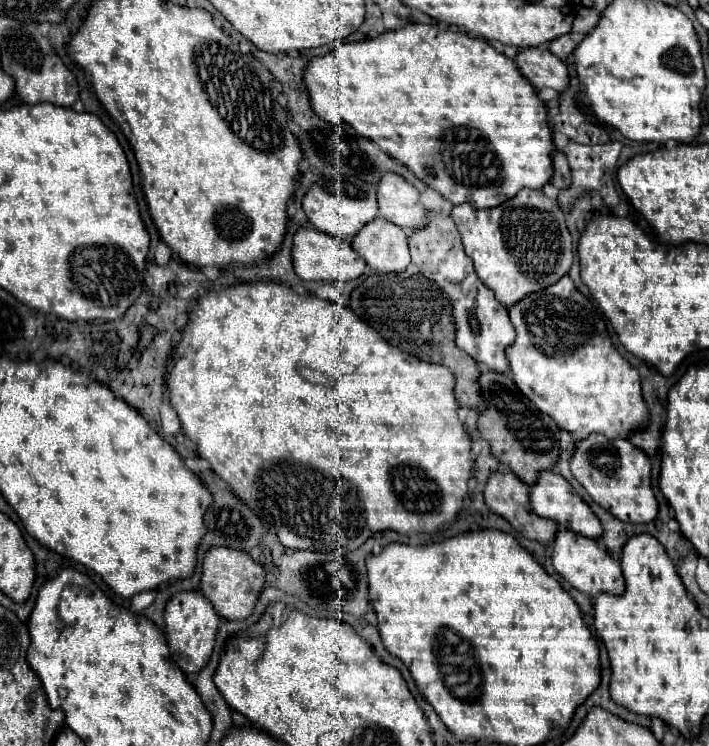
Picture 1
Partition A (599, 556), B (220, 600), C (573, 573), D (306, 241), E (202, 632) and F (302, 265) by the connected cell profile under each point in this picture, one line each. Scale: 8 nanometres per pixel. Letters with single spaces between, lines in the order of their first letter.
A C
B
D F
E

